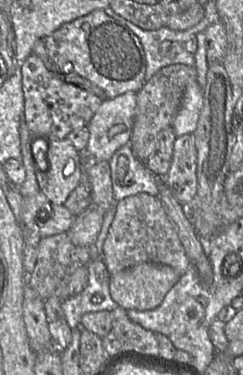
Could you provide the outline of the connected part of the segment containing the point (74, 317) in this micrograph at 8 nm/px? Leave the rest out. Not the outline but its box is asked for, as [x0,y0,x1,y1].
[61,259,118,330]

